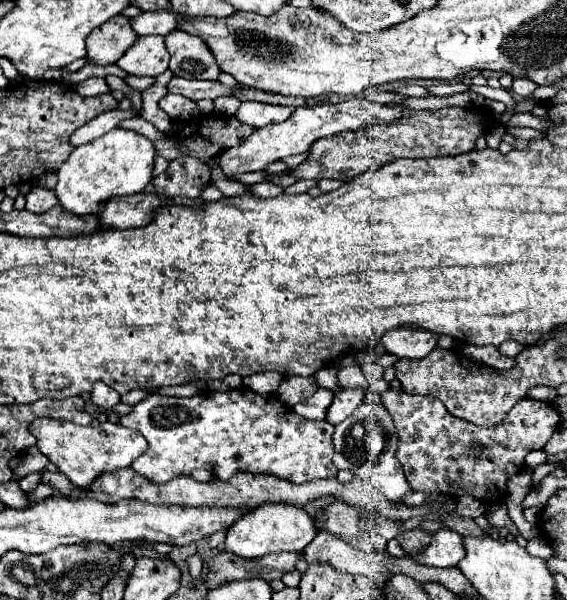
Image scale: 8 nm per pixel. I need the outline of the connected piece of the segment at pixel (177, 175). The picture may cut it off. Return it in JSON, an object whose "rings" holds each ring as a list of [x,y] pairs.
{"rings":[[[181,155],[173,159],[165,173],[153,179],[155,189],[163,197],[199,197],[211,183],[211,171],[195,157]]]}

